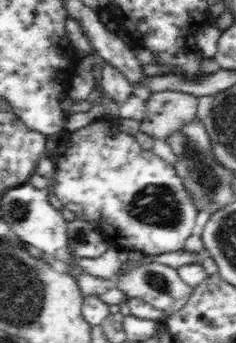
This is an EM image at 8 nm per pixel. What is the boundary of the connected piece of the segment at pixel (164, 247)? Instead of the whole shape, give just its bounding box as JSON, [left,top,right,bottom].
[50,120,198,255]

